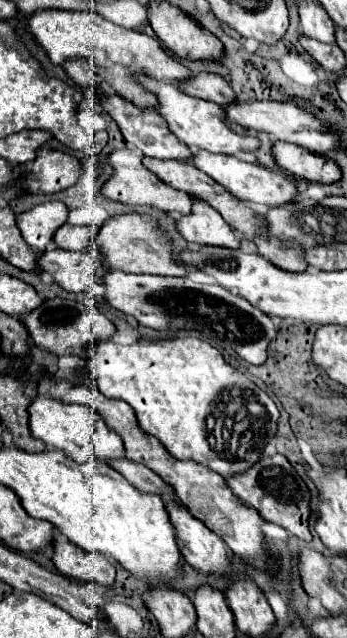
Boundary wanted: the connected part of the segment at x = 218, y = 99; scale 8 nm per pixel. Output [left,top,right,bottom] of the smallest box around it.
[177,71,235,105]

